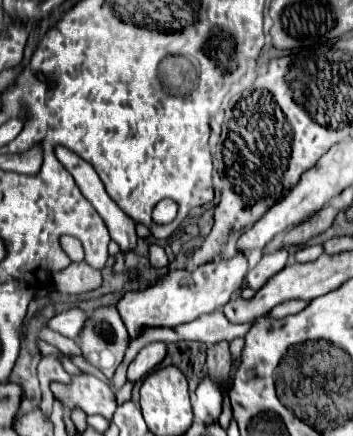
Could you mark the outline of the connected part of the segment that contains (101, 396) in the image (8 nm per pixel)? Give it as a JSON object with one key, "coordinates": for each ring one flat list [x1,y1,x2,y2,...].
{"coordinates":[[91,374,75,376,71,384,67,385,52,383,51,391,63,404,66,413,79,407,85,410,85,414,101,414,113,418,117,408,117,400,111,386]]}

